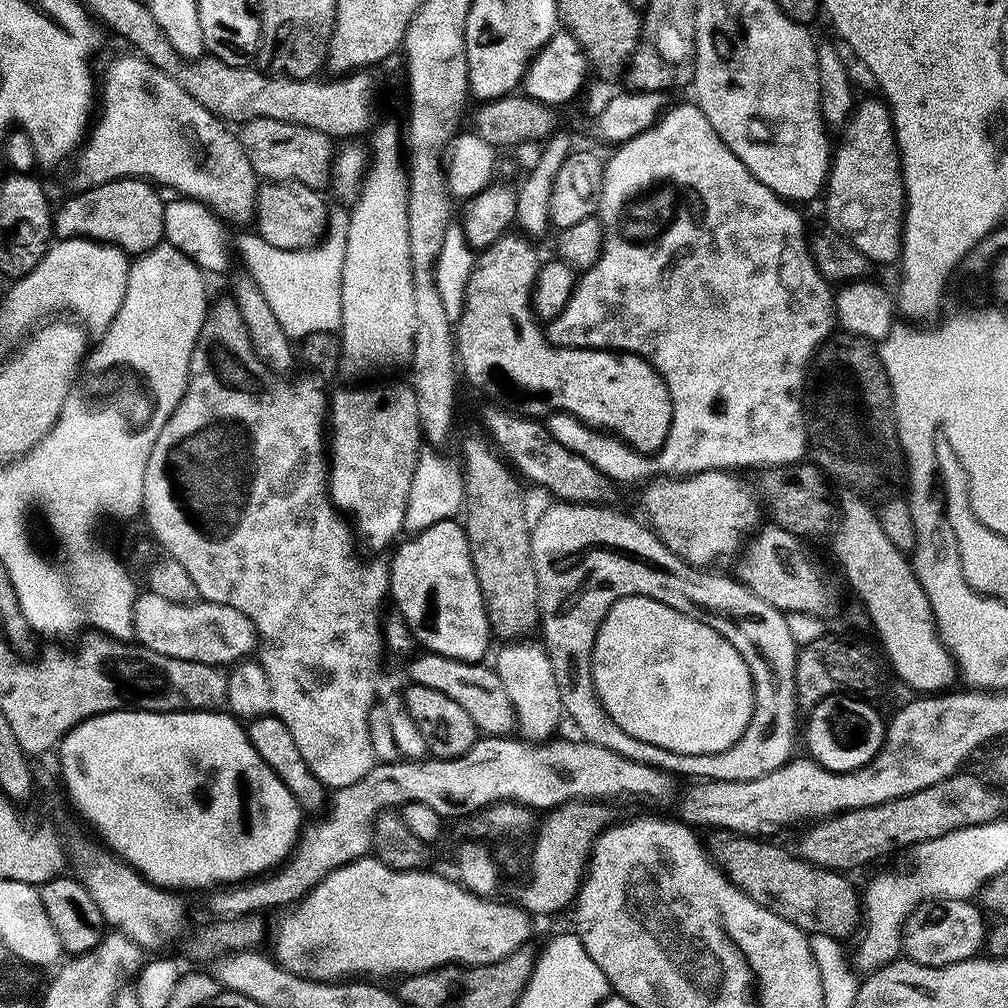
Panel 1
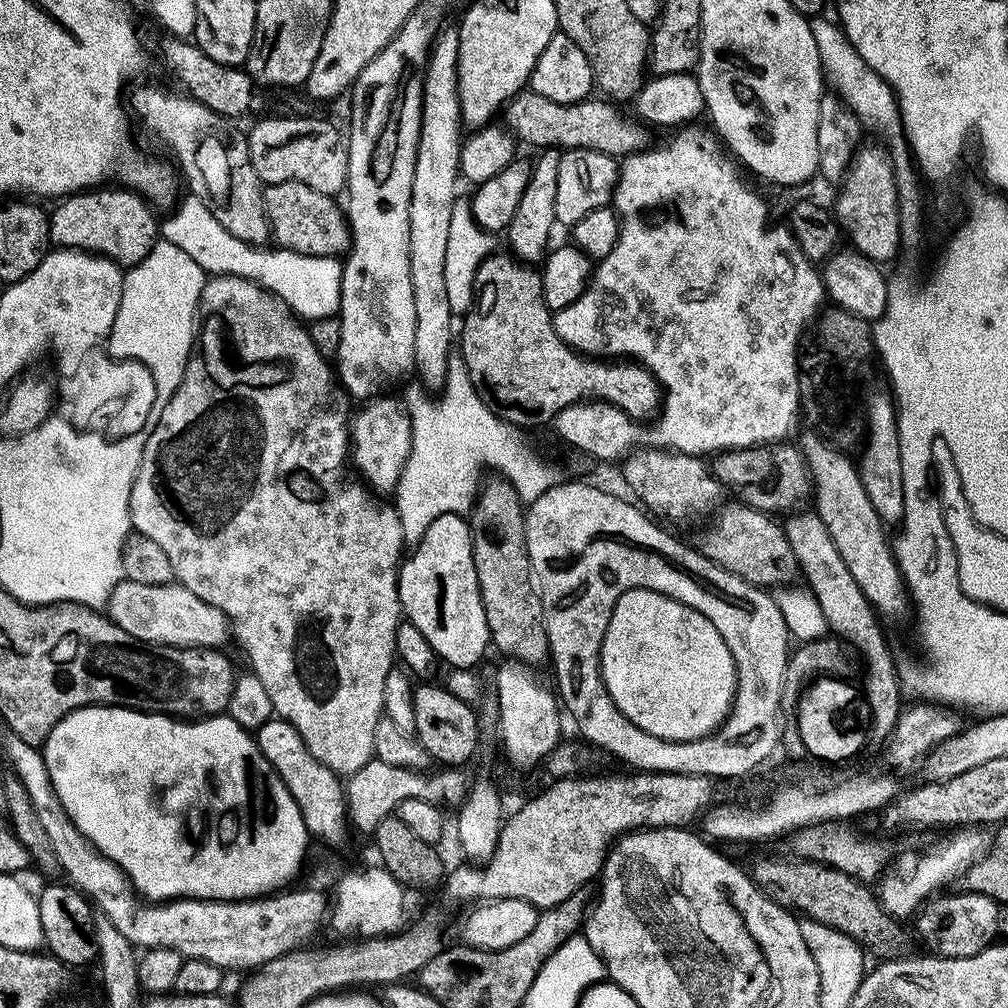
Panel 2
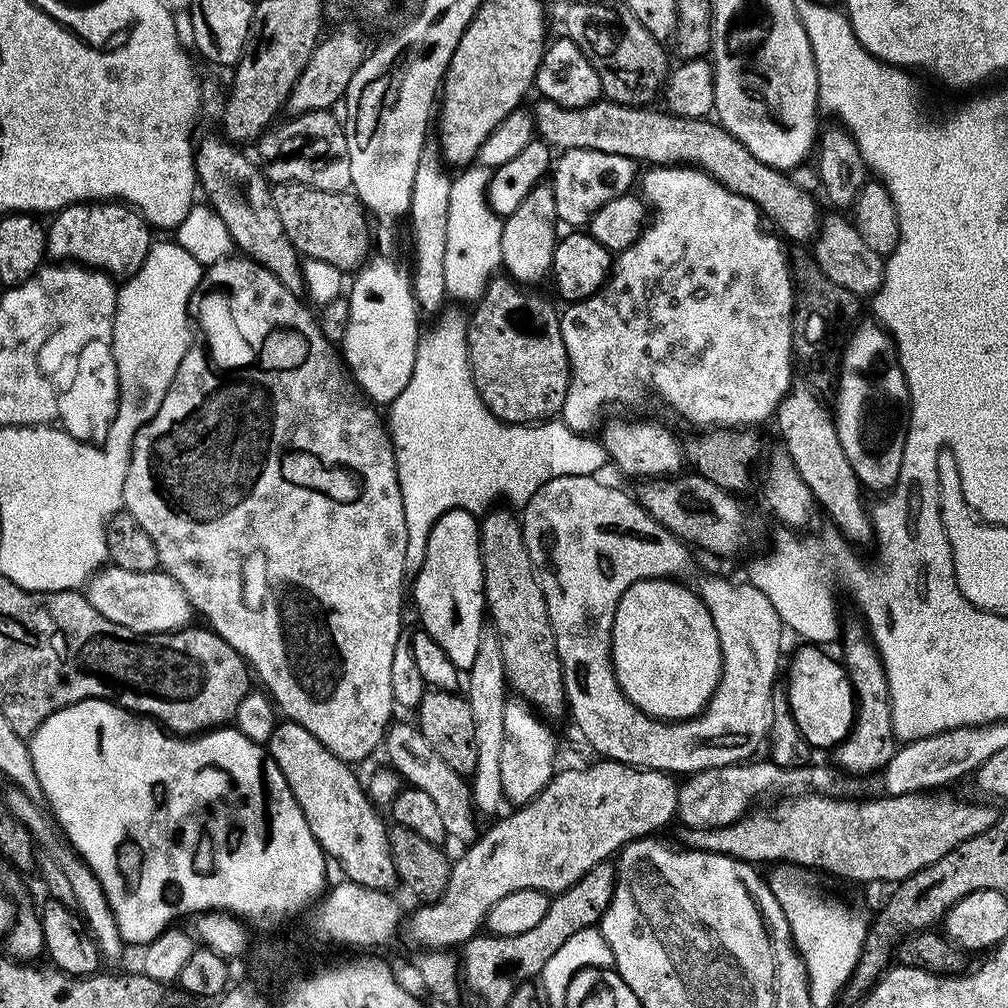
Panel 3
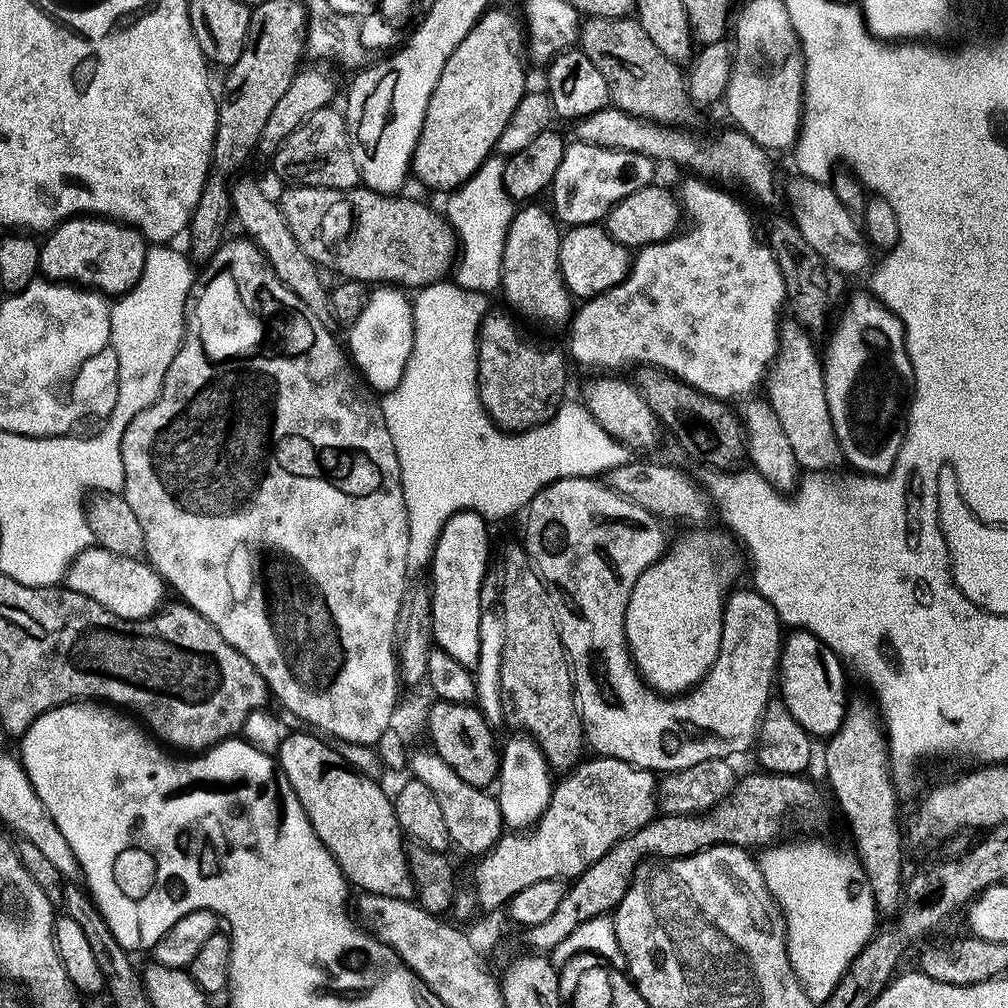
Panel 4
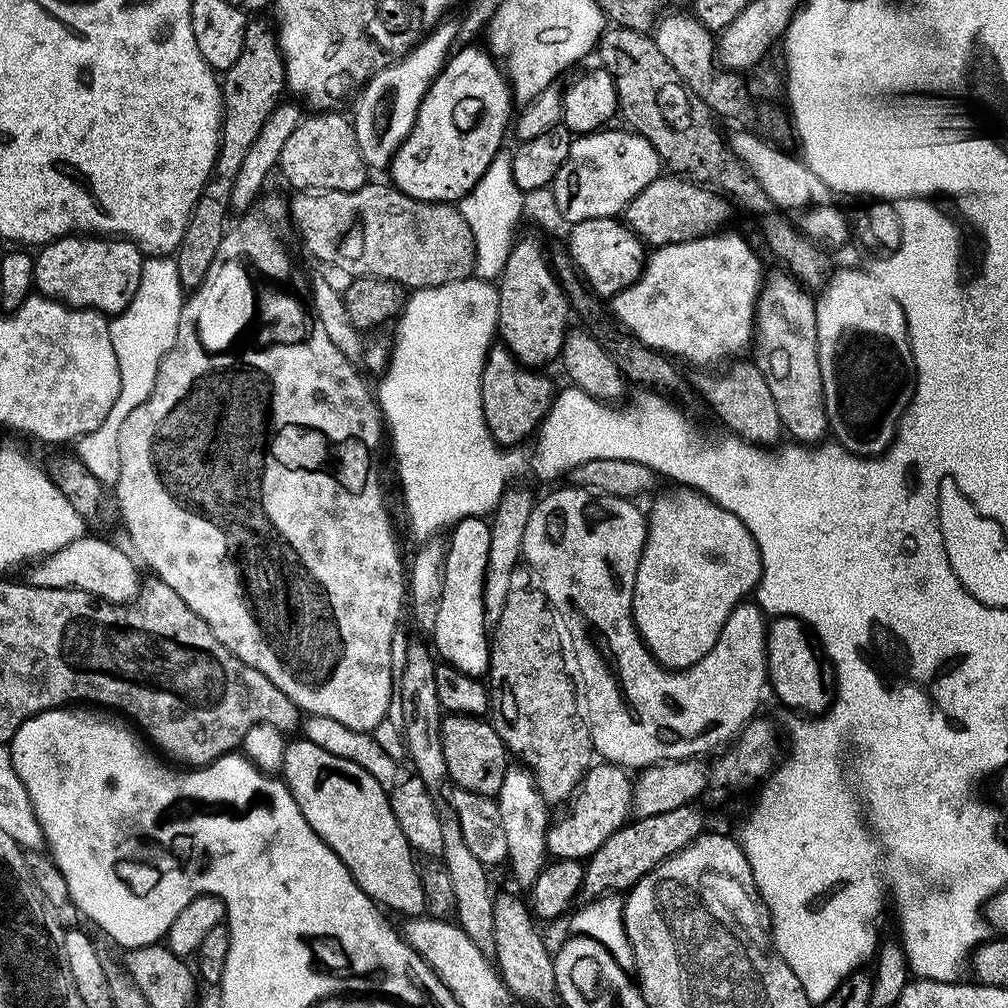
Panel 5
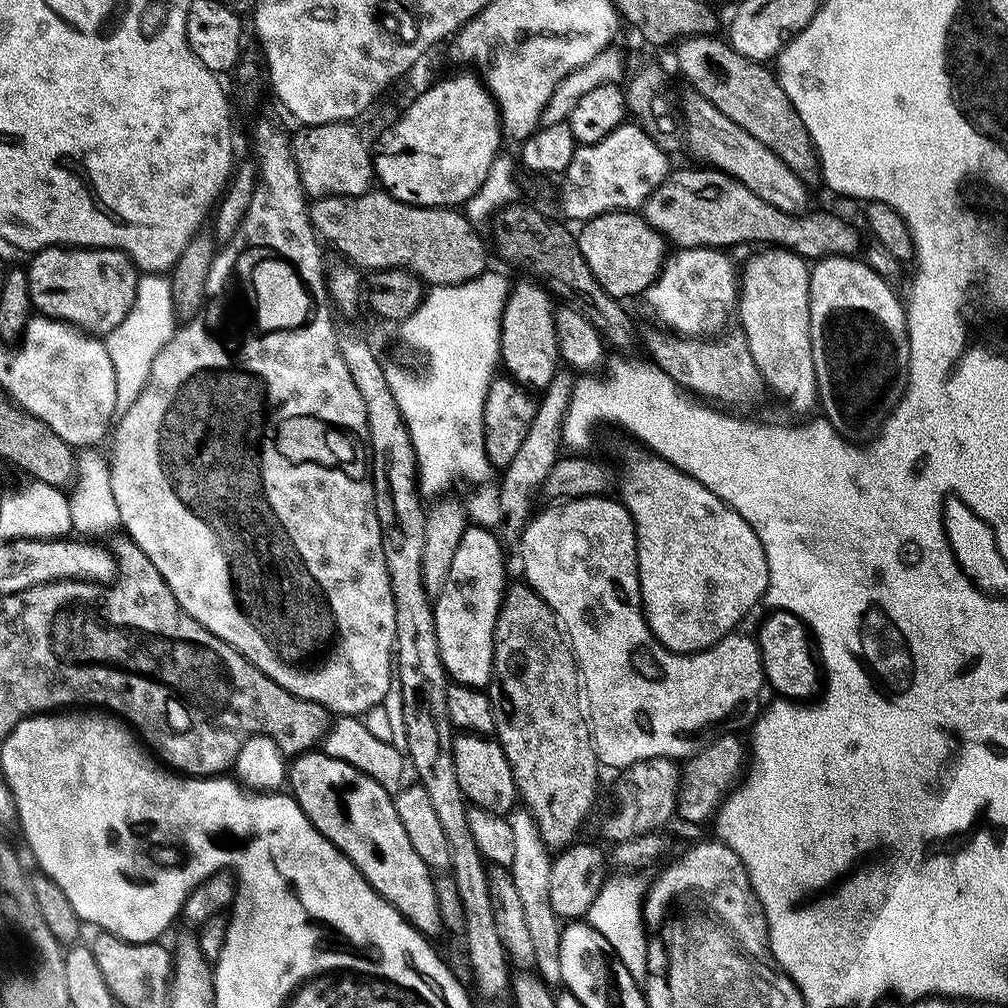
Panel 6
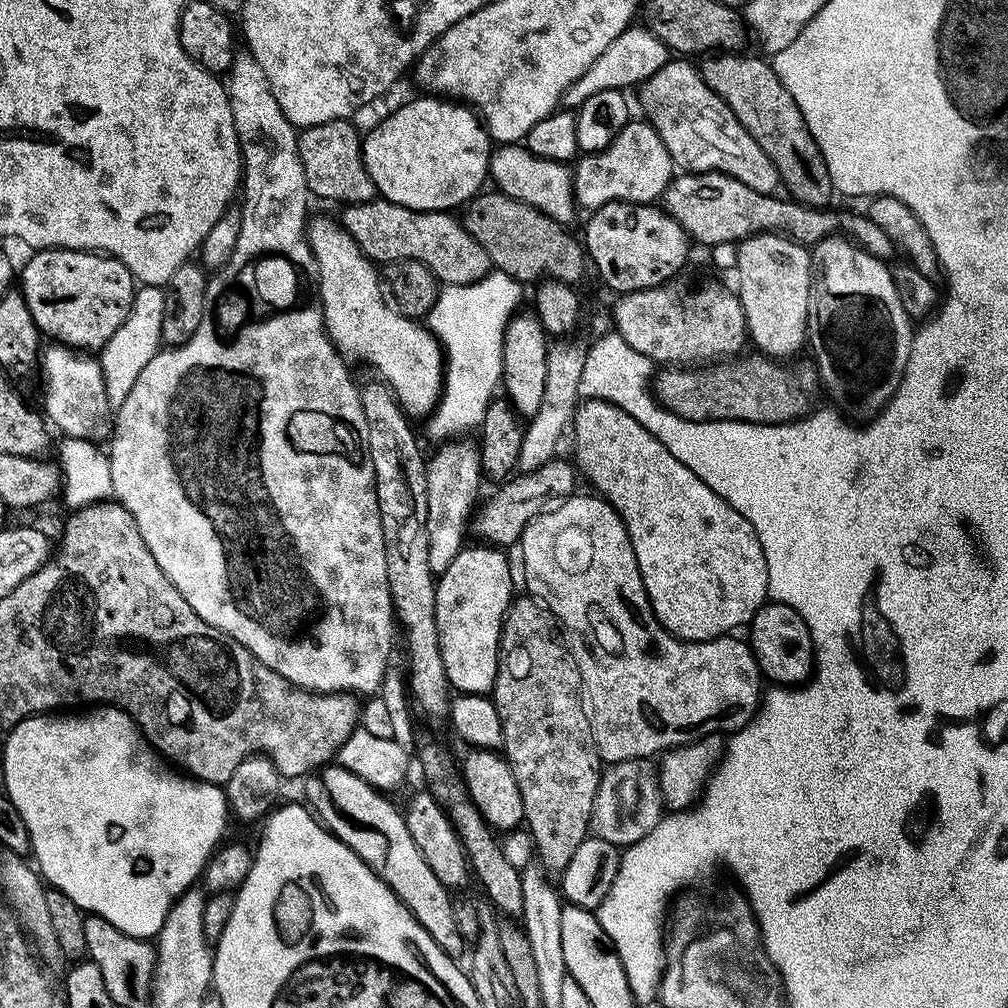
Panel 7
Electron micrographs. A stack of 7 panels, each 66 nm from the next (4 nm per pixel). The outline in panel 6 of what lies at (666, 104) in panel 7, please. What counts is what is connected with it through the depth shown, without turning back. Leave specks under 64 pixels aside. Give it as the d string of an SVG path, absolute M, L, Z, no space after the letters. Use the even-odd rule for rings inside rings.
M685 91L684 96L684 116L682 112L682 124L688 127L688 148L697 156L697 161L711 166L721 172L728 173L733 180L742 182L746 190L758 194L762 202L774 206L783 212L801 213L809 211L808 192L809 185L802 183L798 174L774 154L758 138L754 138L738 122L730 122L718 106L714 106L706 98L702 98L696 92Z

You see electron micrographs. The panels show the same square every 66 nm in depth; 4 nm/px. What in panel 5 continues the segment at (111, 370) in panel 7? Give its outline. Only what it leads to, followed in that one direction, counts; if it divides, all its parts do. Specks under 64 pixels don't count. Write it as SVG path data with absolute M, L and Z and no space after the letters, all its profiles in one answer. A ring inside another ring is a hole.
M152 254L142 266L142 282L138 286L138 294L134 294L134 302L130 302L130 306L120 315L111 317L108 325L110 342L114 346L120 371L118 398L114 406L110 406L110 414L106 414L102 426L98 426L98 430L89 436L80 437L74 450L79 460L89 468L90 474L104 486L115 485L120 473L118 434L122 430L122 422L126 422L134 406L142 406L142 402L150 398L150 390L154 390L154 382L158 378L158 366L174 346L185 299L186 289L178 278L175 259L164 254Z

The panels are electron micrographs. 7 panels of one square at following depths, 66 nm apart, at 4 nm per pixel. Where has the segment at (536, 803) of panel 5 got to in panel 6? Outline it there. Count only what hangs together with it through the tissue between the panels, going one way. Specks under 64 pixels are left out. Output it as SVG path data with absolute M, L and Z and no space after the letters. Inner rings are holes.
M527 810L513 811L507 819L514 832L514 860L510 871L522 906L526 906L526 922L530 929L530 938L534 938L534 968L548 985L556 986L560 984L562 978L562 958L558 958L562 924L550 906L550 870L553 857L534 818Z

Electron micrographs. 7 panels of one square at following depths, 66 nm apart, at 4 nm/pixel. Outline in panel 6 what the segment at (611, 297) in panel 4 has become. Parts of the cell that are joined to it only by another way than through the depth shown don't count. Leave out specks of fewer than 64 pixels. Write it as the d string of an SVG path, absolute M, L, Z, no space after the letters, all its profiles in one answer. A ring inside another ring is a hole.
M682 248L673 253L665 259L656 281L644 291L642 303L660 323L657 325L669 333L685 338L719 333L738 304L738 268L732 265L731 255L719 248Z

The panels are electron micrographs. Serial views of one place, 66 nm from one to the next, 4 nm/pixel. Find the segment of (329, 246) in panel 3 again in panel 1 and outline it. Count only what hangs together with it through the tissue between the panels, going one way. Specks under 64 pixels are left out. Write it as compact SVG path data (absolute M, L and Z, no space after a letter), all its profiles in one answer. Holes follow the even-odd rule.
M277 180L264 182L256 189L256 215L254 228L257 228L259 239L265 240L270 246L278 250L302 250L314 248L326 235L326 211L324 212L324 200L317 189L306 186L297 180Z

